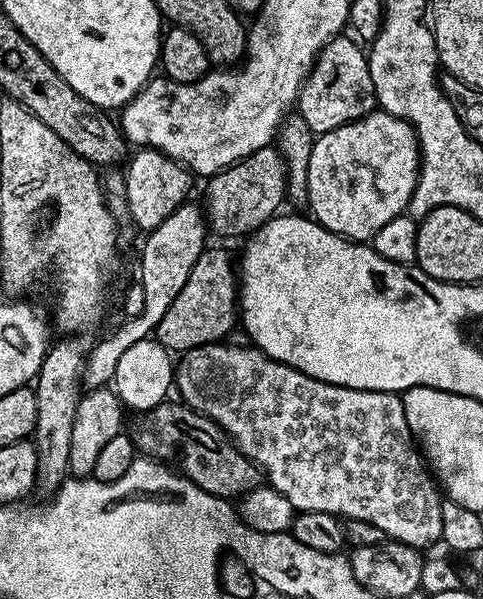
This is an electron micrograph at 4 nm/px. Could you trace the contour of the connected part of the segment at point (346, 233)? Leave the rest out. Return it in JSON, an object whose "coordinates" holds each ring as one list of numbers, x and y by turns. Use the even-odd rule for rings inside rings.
{"coordinates":[[375,110,336,130,323,132,315,139,308,158,306,194,310,204,309,215,323,230,334,232,343,240,373,241,376,230,409,209,410,199,416,190,419,167,420,149,414,125,387,112]]}

